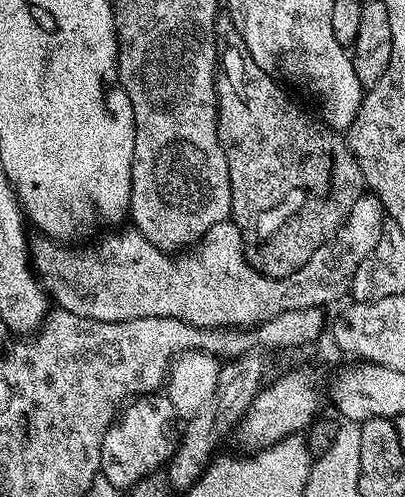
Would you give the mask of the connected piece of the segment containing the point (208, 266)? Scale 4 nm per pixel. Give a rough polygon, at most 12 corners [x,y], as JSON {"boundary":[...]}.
{"boundary":[[359,196],[293,274],[247,261],[230,219],[174,260],[134,226],[30,241],[39,287],[97,322],[254,329],[327,306],[377,246]]}

